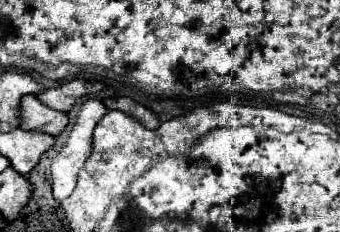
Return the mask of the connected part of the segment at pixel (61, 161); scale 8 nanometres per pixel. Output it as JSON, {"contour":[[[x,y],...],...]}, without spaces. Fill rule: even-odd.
{"contour":[[[86,100],[78,112],[76,124],[58,152],[58,156],[52,160],[50,174],[52,174],[52,192],[56,200],[64,200],[72,194],[76,186],[76,174],[78,168],[88,158],[88,152],[92,150],[92,132],[96,122],[106,114],[106,106],[100,100]]]}

